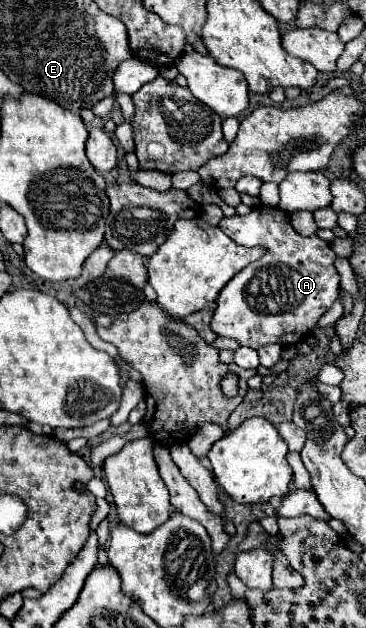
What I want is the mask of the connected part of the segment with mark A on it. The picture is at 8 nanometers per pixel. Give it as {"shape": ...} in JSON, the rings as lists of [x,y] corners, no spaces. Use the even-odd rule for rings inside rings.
{"shape":[[[254,207],[248,215],[224,217],[218,227],[238,245],[266,245],[268,253],[254,265],[236,273],[230,285],[216,299],[210,329],[218,337],[236,339],[240,345],[258,349],[260,345],[296,345],[318,319],[334,305],[340,289],[340,275],[334,267],[336,255],[330,243],[318,237],[302,237],[290,225],[286,211],[278,207]]]}

